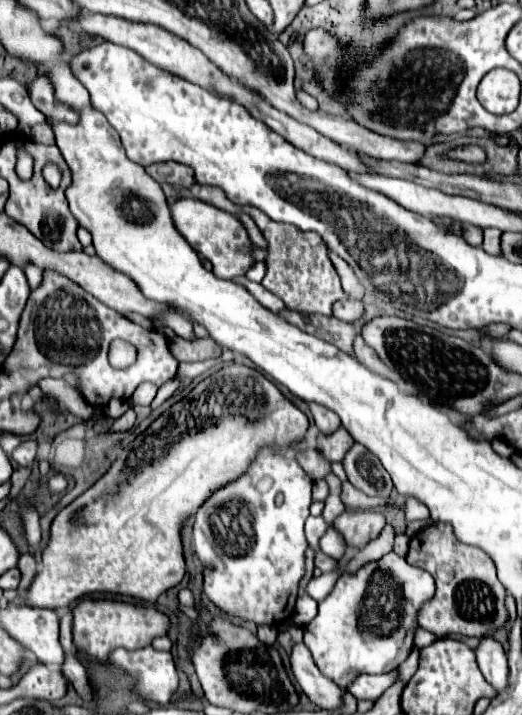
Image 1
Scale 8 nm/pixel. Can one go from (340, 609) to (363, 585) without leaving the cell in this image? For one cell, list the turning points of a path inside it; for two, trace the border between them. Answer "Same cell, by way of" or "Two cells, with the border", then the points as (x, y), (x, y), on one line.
Same cell, by way of (349, 596)

